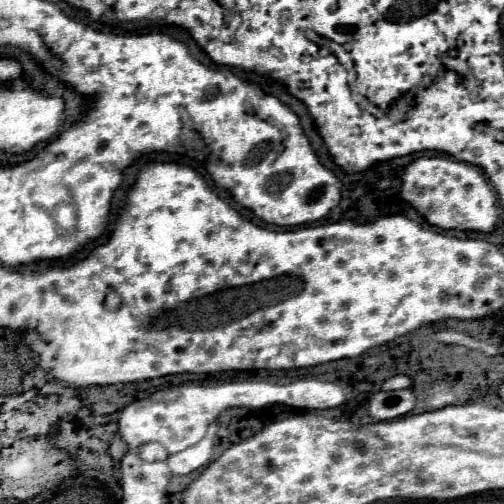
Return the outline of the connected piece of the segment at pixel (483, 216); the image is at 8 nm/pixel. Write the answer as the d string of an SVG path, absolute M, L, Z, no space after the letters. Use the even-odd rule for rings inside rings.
M420 157L406 167L402 181L402 199L410 203L430 225L440 229L486 231L490 233L498 219L496 193L480 169L450 157Z

